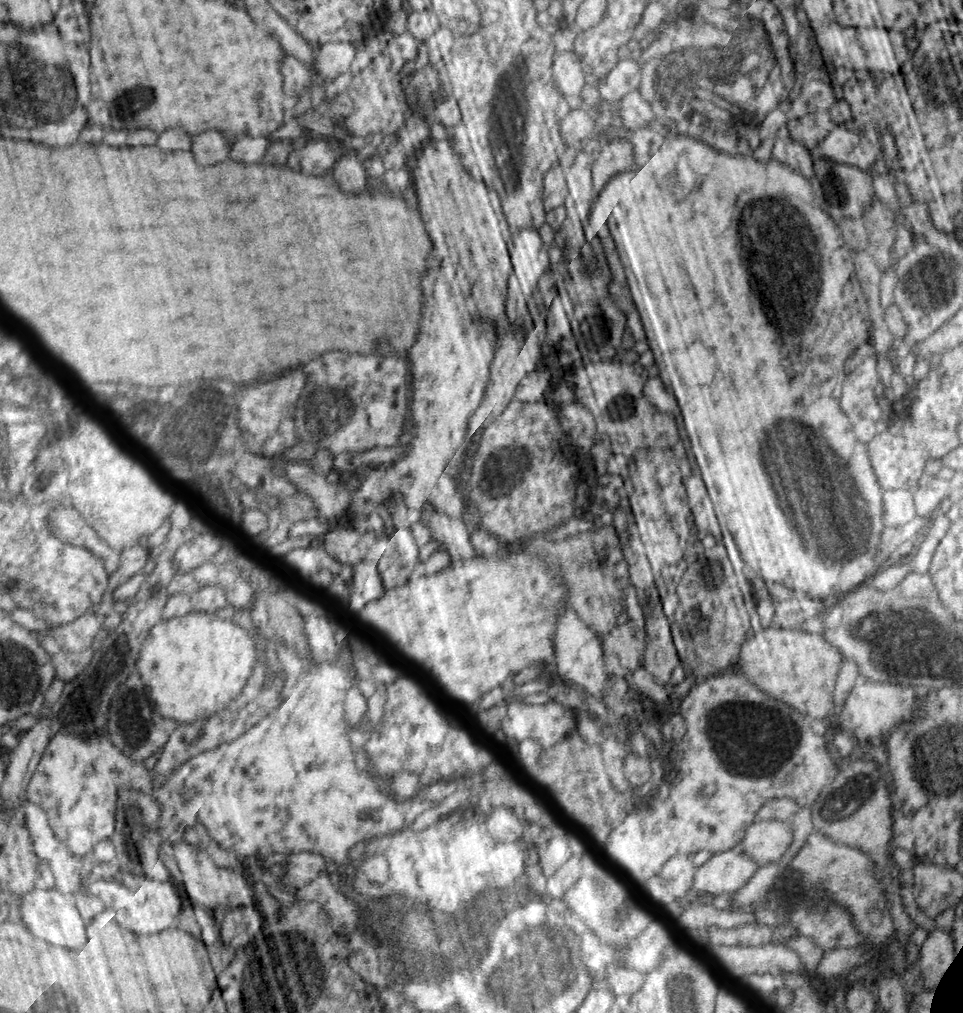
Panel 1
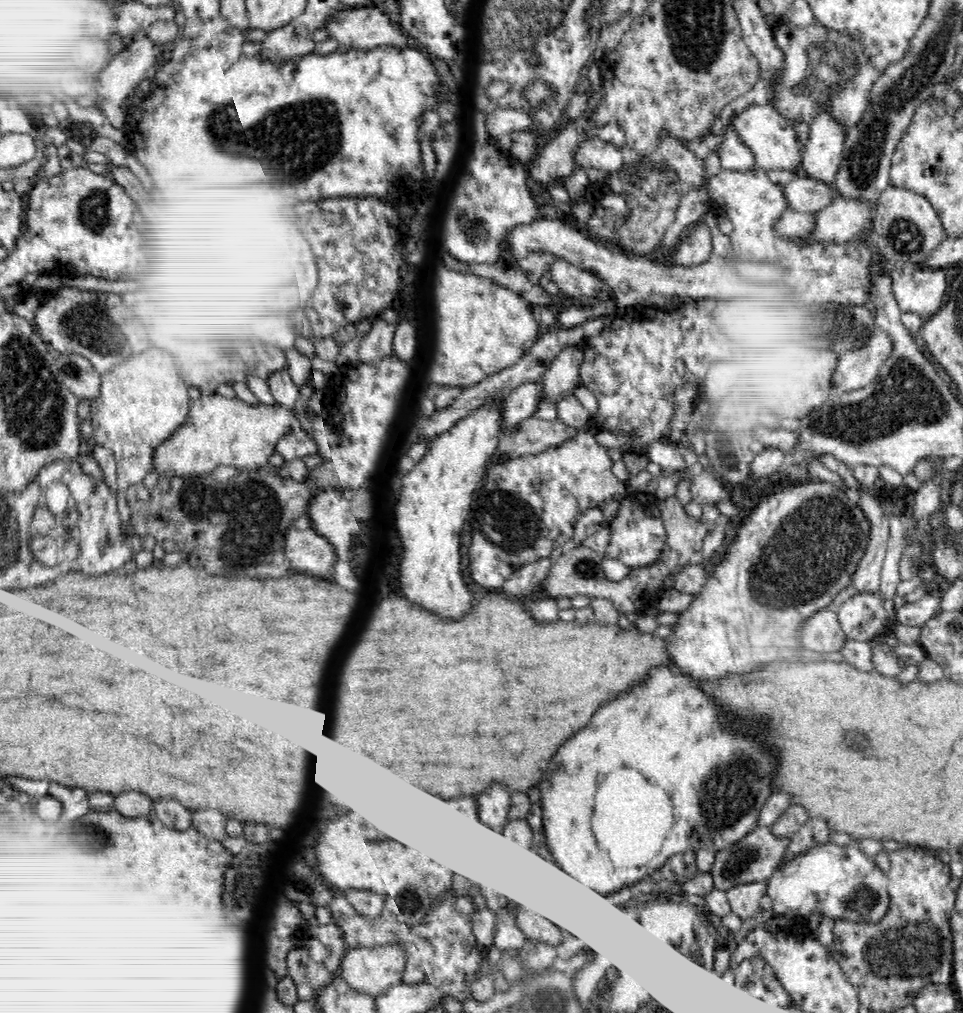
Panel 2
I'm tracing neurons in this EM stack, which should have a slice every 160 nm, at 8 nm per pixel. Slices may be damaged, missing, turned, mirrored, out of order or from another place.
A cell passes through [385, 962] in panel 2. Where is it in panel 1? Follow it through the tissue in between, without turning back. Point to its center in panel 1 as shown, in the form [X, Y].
[452, 0]

